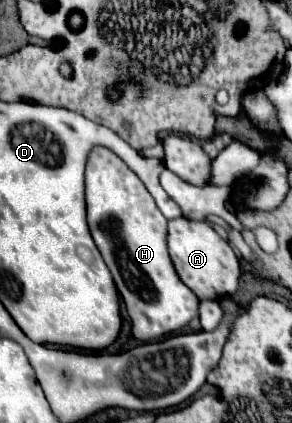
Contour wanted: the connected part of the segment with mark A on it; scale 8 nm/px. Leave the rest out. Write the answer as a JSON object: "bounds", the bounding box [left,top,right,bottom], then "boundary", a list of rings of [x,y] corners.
{"bounds":[168,216,240,300],"boundary":[[[182,216],[176,220],[170,220],[168,250],[180,280],[200,300],[216,300],[222,296],[230,296],[238,288],[238,280],[240,280],[238,258],[232,246],[226,240],[222,240],[206,222],[192,222],[192,220],[184,220]]]}

